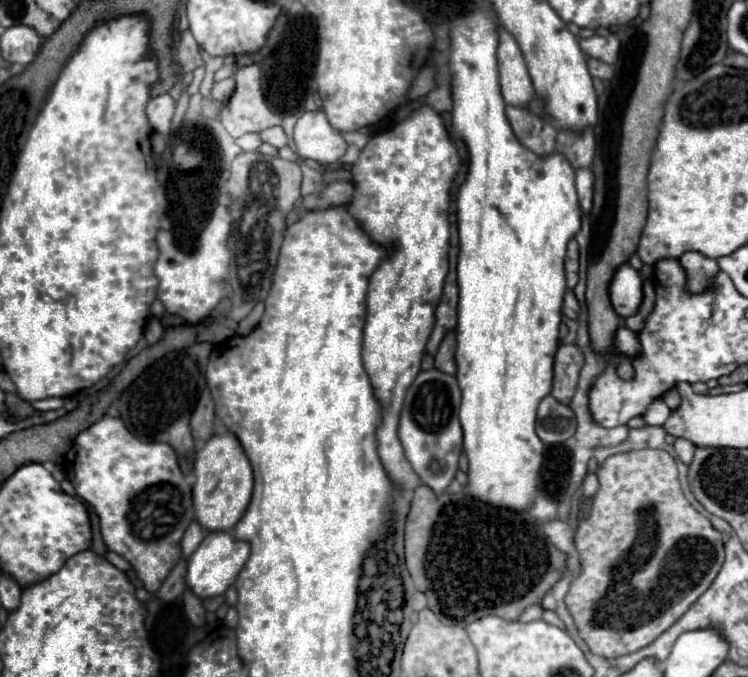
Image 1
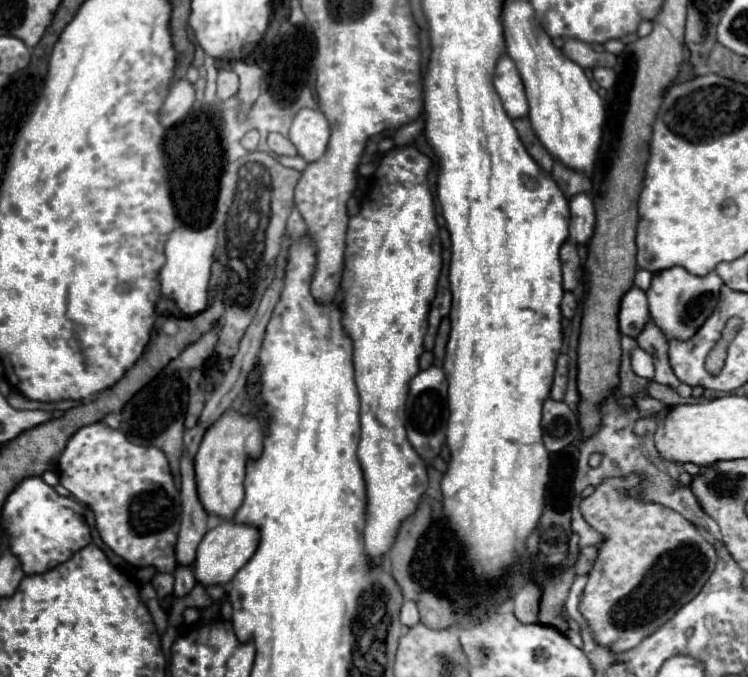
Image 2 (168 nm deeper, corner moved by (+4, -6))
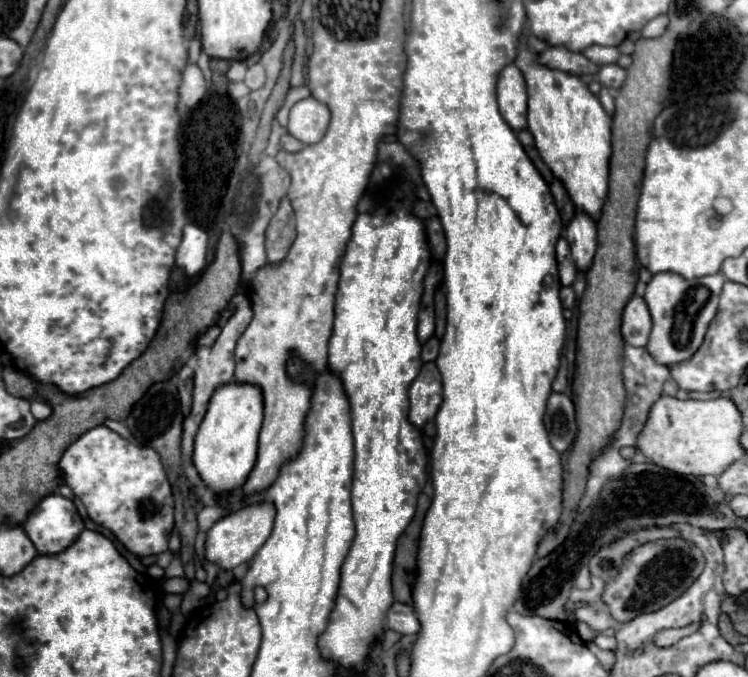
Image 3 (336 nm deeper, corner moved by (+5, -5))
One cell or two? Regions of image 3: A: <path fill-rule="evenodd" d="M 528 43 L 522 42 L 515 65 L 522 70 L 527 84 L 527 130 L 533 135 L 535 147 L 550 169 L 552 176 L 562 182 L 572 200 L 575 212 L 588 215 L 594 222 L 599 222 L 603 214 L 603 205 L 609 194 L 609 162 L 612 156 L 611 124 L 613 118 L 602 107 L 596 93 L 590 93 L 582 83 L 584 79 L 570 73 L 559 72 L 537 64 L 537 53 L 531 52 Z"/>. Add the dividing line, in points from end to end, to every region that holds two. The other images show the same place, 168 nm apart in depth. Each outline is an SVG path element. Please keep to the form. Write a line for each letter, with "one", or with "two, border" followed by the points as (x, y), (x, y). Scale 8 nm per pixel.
A: one

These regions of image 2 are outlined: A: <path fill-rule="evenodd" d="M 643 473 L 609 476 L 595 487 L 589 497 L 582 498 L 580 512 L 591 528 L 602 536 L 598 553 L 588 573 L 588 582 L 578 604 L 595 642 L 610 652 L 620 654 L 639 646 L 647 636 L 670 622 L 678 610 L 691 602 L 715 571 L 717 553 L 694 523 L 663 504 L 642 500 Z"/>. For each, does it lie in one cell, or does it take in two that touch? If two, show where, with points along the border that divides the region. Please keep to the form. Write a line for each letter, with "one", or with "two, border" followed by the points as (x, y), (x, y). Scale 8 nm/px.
A: one

